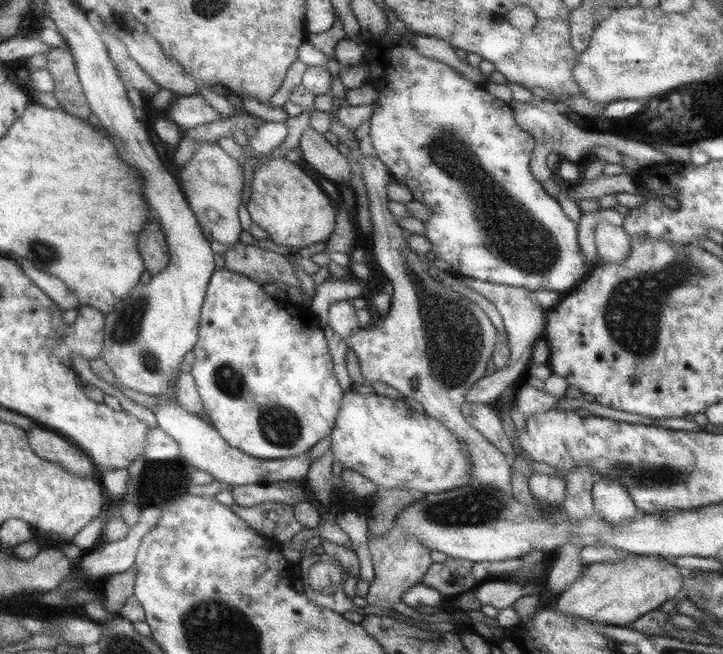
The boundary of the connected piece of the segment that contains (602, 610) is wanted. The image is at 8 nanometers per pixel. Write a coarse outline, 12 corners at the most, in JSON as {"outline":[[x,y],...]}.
{"outline":[[668,558],[584,566],[553,605],[626,627],[681,597]]}

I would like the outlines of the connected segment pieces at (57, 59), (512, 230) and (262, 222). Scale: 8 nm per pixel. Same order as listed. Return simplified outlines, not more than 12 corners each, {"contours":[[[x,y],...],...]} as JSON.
{"contours":[[[51,48],[54,96],[68,114],[92,110],[68,48]],[[392,7],[377,158],[449,271],[572,292],[593,264],[514,110]],[[294,162],[254,171],[247,209],[280,246],[328,241],[336,204]]]}

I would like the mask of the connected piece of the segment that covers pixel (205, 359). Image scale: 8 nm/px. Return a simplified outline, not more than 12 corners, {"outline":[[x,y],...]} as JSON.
{"outline":[[226,267],[201,306],[202,415],[262,460],[345,391],[309,309]]}

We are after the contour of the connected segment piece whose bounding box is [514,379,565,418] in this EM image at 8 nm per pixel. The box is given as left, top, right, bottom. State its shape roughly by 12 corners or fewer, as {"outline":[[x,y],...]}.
{"outline":[[524,379],[514,405],[529,414],[554,408],[564,398],[538,390]]}

